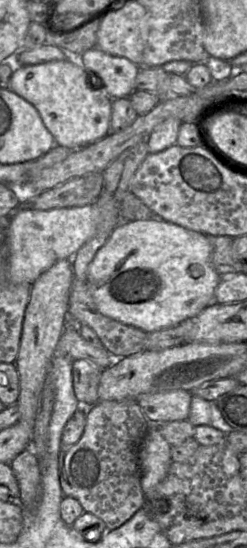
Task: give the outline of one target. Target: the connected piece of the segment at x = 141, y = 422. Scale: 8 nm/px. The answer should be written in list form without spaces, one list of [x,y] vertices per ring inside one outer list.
[[[136,399],[98,401],[86,408],[86,424],[79,441],[66,452],[59,452],[59,479],[64,496],[77,499],[84,511],[99,517],[108,530],[123,525],[144,505],[138,452],[150,426]]]

